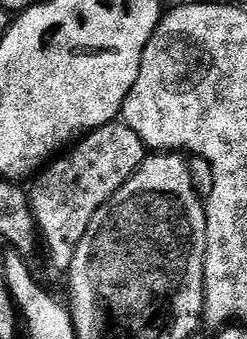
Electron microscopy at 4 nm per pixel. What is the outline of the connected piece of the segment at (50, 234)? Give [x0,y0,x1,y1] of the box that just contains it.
[27,121,147,273]

